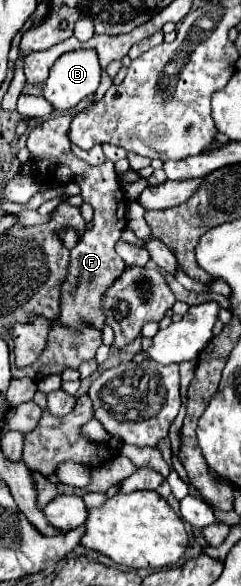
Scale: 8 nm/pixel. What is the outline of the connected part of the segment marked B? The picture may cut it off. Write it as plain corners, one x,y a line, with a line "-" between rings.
75,50
63,54
51,68
41,92
53,110
69,110
83,98
95,94
101,78
101,66
95,50

